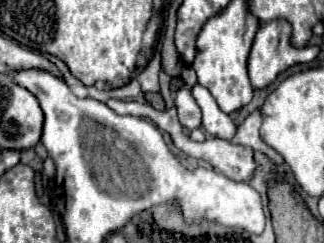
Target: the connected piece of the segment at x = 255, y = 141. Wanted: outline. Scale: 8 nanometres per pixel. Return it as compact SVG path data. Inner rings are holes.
M257 109L257 111L253 111L243 123L239 123L237 125L237 131L235 131L235 135L233 135L233 139L231 139L231 143L237 143L237 145L247 145L247 147L251 147L251 149L259 149L259 151L265 151L277 165L281 165L283 163L283 159L273 151L273 149L269 149L263 141L261 141L261 137L259 137L259 129L261 129L261 121L263 121L263 115L261 115L261 109Z

